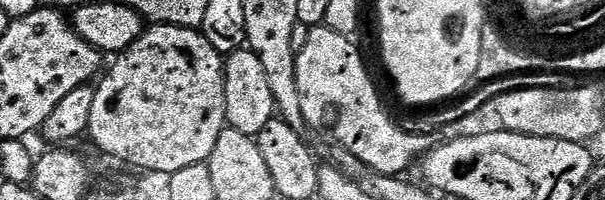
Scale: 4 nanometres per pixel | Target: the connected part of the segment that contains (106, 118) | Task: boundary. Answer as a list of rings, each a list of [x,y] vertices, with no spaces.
[[[155,24],[144,29],[143,34],[134,44],[118,55],[114,62],[115,67],[108,72],[107,79],[100,86],[94,87],[95,99],[93,100],[93,108],[89,112],[89,124],[87,125],[87,134],[95,141],[94,149],[101,155],[114,158],[116,163],[126,164],[128,167],[136,166],[139,170],[152,170],[153,173],[164,174],[164,176],[173,175],[181,168],[189,168],[198,162],[206,163],[217,144],[217,136],[221,136],[221,132],[228,125],[225,80],[223,79],[224,55],[219,54],[213,48],[213,44],[209,44],[209,40],[203,38],[198,29],[170,24]]]

